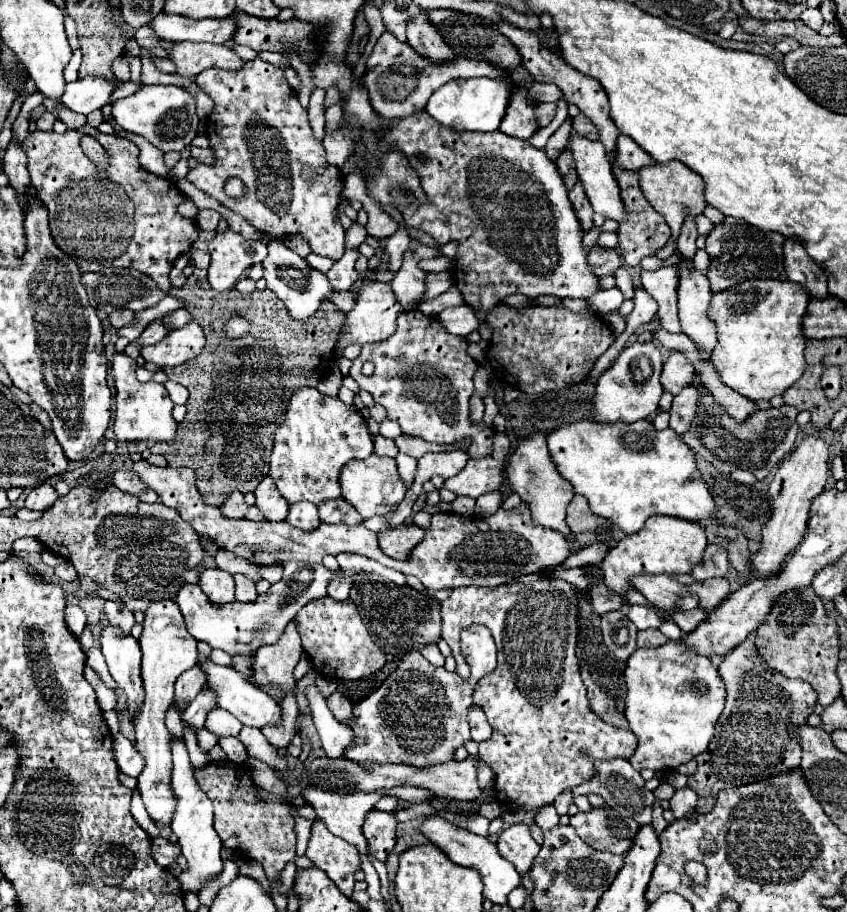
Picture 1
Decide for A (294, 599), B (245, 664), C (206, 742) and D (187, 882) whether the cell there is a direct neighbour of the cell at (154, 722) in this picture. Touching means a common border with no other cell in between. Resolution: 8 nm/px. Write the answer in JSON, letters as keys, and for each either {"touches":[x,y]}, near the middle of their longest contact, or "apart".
{"A":{"touches":[184,621]},"B":"apart","C":"apart","D":{"touches":[171,780]}}

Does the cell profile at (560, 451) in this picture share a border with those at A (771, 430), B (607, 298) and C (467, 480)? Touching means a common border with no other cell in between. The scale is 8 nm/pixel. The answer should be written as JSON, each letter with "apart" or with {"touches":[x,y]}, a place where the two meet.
{"A":{"touches":[686,443]},"B":"apart","C":"apart"}

